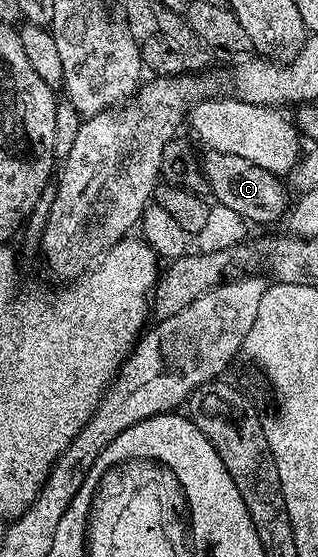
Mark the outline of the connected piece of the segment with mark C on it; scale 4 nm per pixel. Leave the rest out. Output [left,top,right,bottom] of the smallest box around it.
[200,149,288,226]

